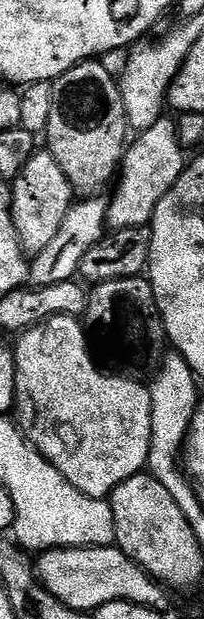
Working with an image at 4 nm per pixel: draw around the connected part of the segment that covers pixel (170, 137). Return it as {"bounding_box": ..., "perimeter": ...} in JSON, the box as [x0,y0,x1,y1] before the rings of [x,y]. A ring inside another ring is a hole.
{"bounding_box":[106,117,188,231],"perimeter":[[[161,117],[151,128],[141,132],[138,140],[127,146],[126,154],[122,156],[120,174],[113,188],[114,196],[109,196],[110,208],[106,214],[110,231],[120,228],[146,227],[156,213],[156,205],[176,185],[176,181],[188,166],[187,152],[178,140],[178,129],[173,118]]]}

